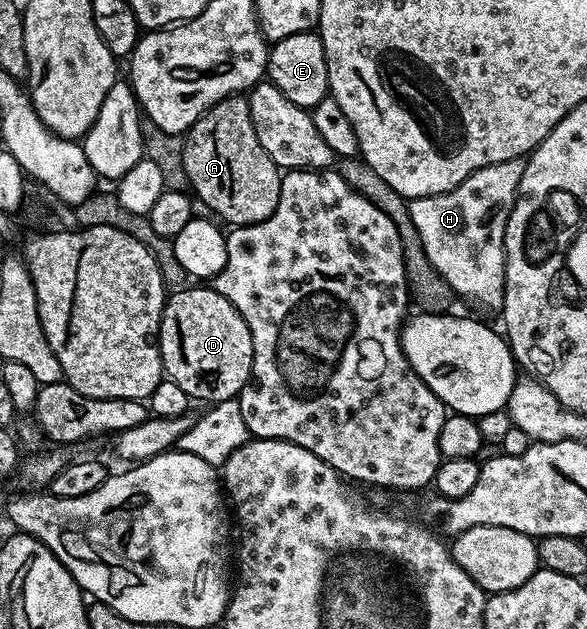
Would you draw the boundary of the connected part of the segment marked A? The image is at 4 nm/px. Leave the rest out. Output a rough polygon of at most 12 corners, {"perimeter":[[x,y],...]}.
{"perimeter":[[232,94],[184,135],[195,198],[221,222],[264,222],[283,174]]}

